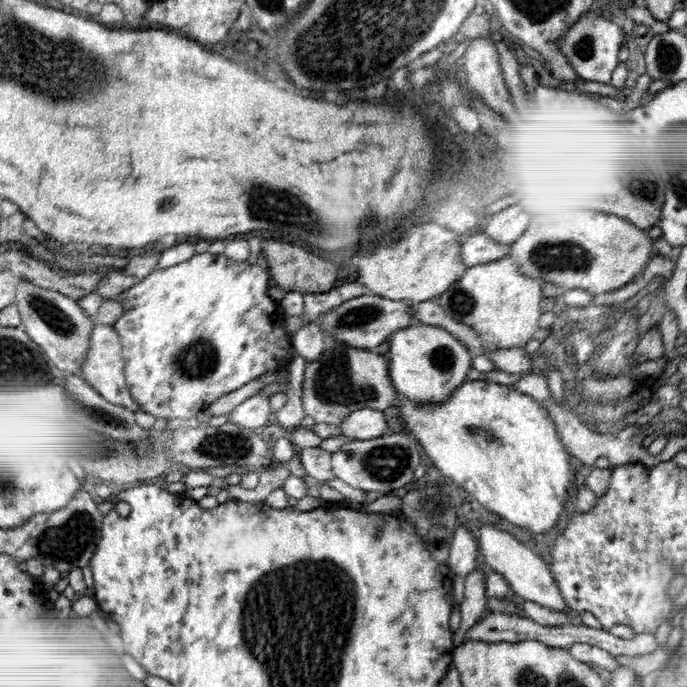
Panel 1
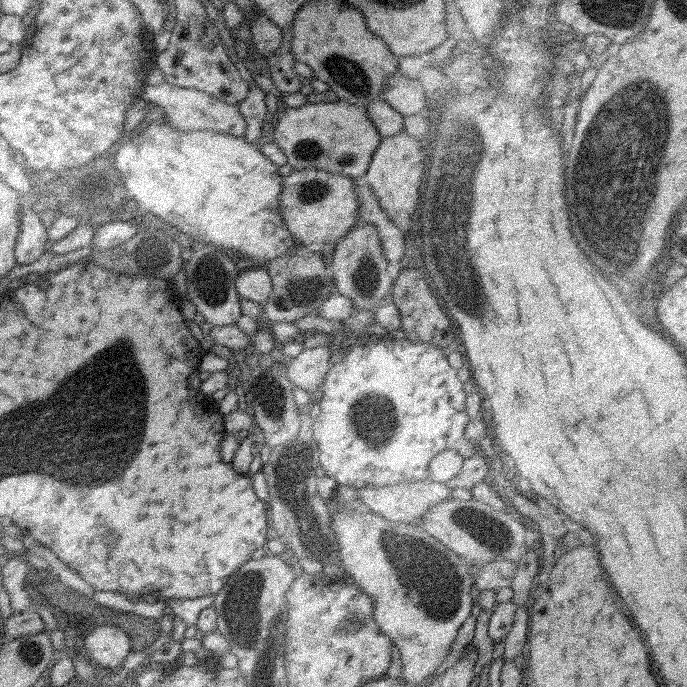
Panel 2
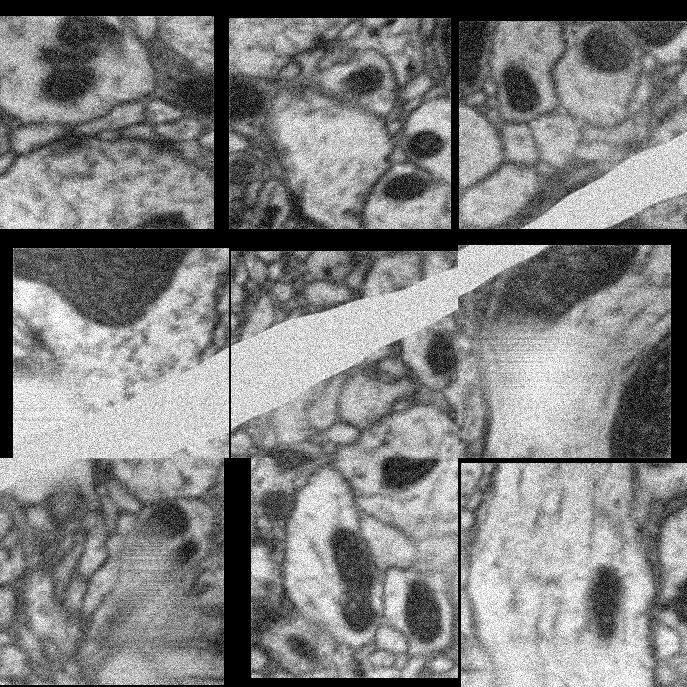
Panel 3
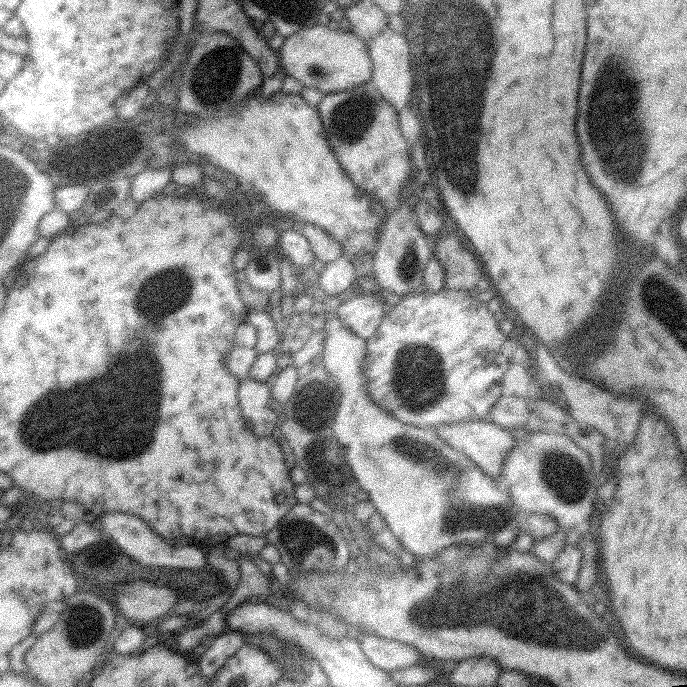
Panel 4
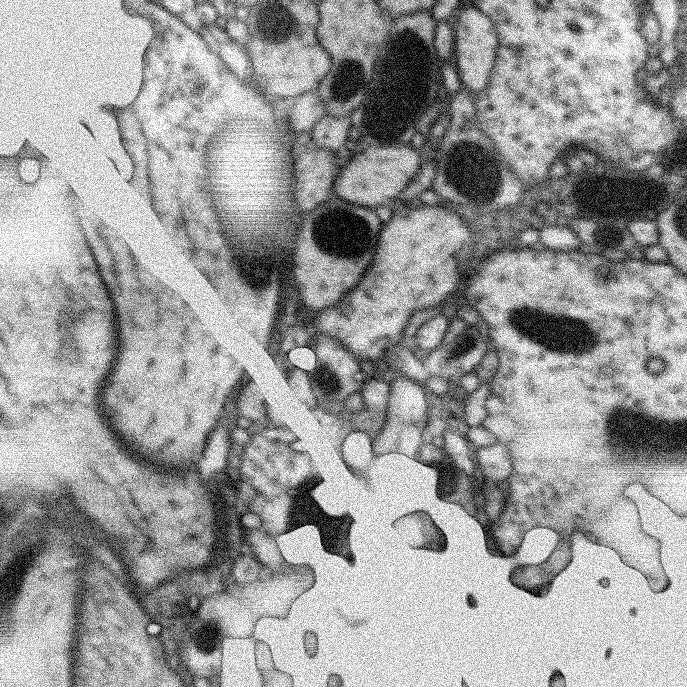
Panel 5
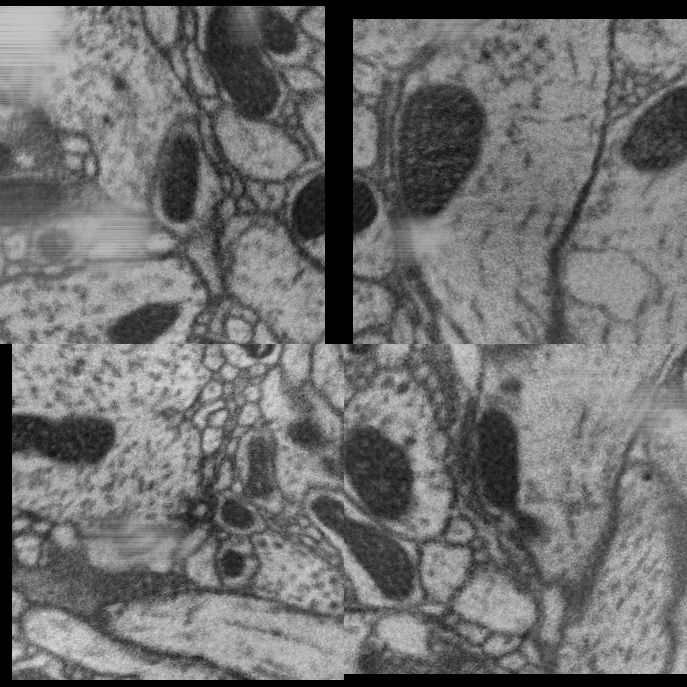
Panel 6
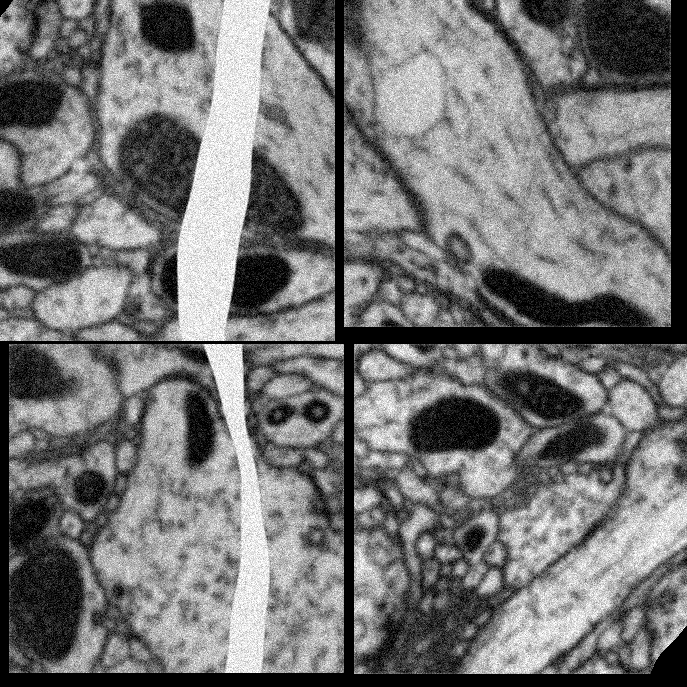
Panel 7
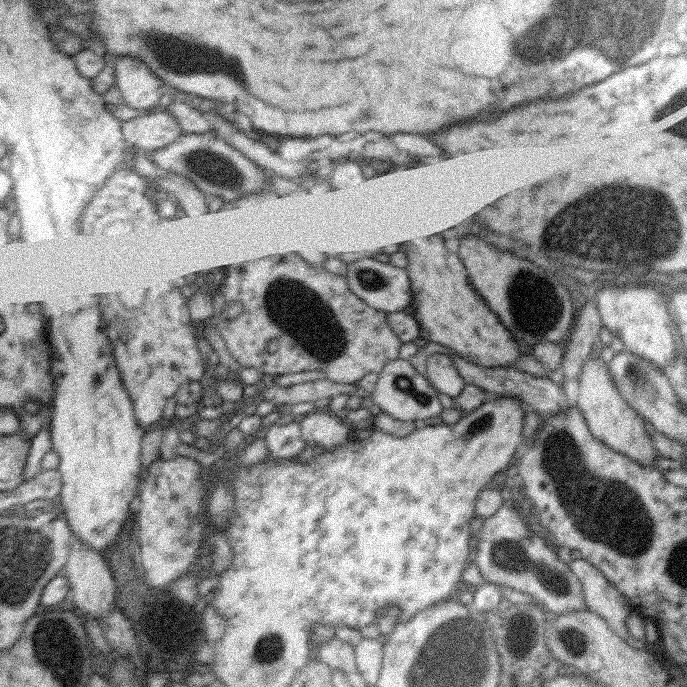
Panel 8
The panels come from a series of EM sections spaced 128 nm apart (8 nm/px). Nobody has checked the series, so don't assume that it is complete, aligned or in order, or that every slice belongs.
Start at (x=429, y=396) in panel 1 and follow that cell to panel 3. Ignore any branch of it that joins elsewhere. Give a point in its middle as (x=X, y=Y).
(x=402, y=205)

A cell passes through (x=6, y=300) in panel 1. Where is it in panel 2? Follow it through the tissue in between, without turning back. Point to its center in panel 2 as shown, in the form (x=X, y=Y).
(x=497, y=574)

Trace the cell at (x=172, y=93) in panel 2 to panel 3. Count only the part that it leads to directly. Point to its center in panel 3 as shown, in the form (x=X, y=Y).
(x=364, y=79)

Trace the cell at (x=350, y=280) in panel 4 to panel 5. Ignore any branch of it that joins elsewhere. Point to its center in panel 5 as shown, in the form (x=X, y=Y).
(x=452, y=361)

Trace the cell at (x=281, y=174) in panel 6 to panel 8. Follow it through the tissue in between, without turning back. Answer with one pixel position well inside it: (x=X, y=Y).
(x=606, y=416)

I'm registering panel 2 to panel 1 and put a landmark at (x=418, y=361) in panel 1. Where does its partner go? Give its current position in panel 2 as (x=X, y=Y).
(x=304, y=210)

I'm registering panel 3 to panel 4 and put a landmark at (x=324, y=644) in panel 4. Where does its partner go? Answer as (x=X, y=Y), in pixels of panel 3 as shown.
(x=101, y=630)

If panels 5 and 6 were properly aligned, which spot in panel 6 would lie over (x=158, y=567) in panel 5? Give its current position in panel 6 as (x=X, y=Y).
(x=555, y=507)

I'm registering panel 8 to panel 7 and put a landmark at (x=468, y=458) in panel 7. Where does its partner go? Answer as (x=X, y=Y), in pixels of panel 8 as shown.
(x=272, y=334)

